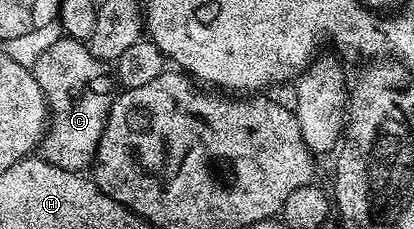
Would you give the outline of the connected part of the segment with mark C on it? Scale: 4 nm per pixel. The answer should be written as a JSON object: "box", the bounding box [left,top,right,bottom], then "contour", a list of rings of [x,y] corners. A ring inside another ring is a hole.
{"box":[31,37,113,172],"contour":[[[63,37],[51,45],[46,53],[31,67],[32,76],[44,91],[50,112],[50,126],[38,144],[39,158],[67,171],[83,172],[91,168],[98,149],[98,141],[104,132],[113,96],[80,95],[91,83],[104,75],[105,64],[91,54],[81,40]]]}

